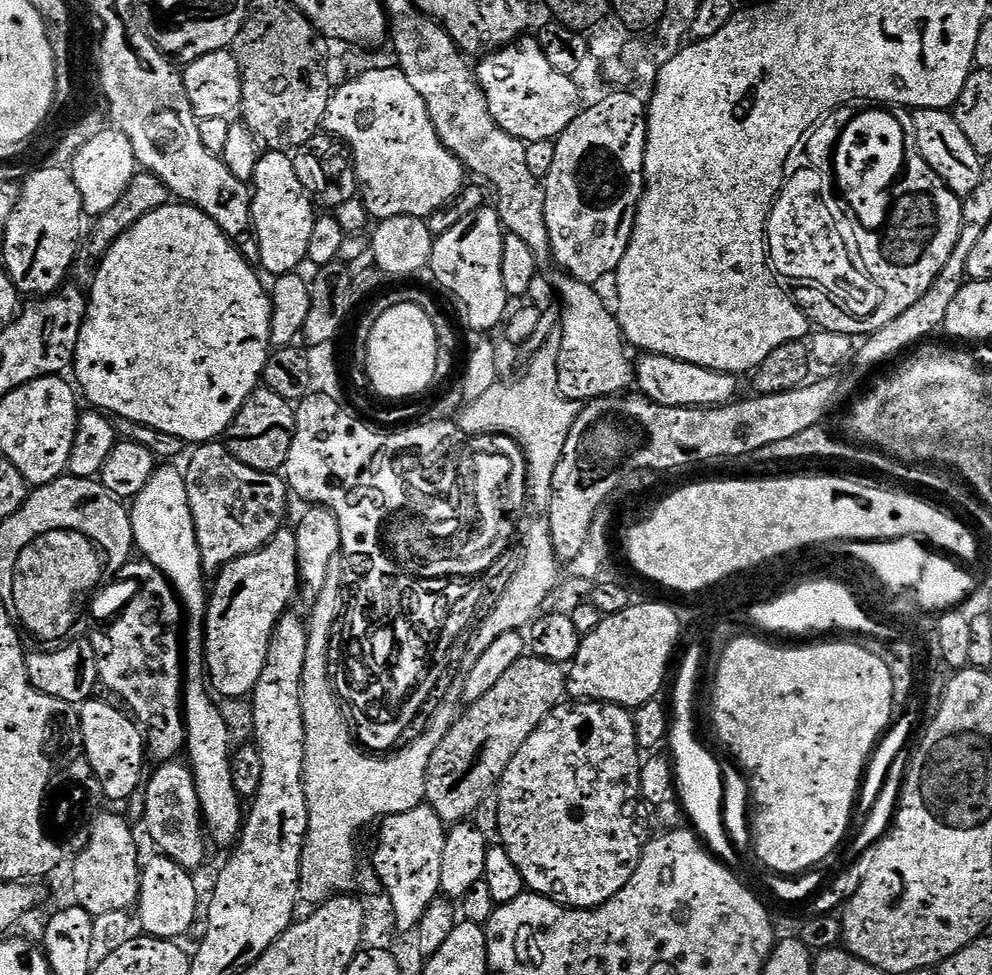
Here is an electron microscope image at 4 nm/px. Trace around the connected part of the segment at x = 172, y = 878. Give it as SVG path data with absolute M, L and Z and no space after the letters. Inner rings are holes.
M156 854L152 861L143 865L140 873L140 924L145 933L160 940L179 941L192 928L196 920L196 911L201 911L200 892L192 881L193 873L178 866L170 857Z

